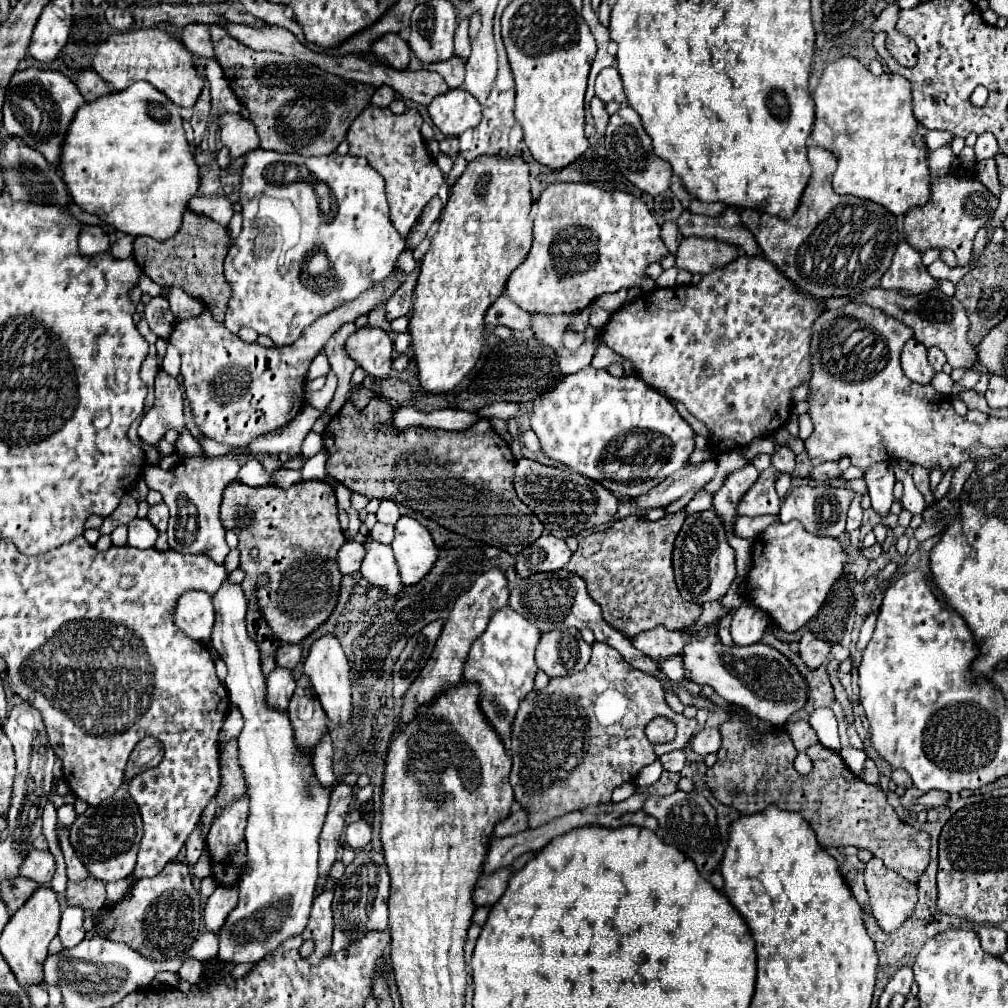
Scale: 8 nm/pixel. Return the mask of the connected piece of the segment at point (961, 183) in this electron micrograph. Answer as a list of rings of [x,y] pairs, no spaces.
[[[951,171],[945,177],[937,177],[931,183],[931,199],[923,207],[913,207],[903,219],[903,235],[909,245],[919,253],[925,253],[931,247],[951,249],[957,255],[959,267],[967,267],[971,259],[973,237],[979,227],[983,227],[995,213],[999,205],[997,197],[991,197],[991,191],[975,177],[961,171]]]

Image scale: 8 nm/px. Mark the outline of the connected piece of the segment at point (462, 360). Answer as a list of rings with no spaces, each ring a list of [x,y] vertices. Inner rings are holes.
[[[477,157],[475,161],[471,161],[467,165],[467,169],[463,171],[463,175],[459,177],[459,181],[453,185],[451,193],[449,193],[449,201],[443,209],[443,215],[439,217],[439,225],[433,231],[433,239],[431,239],[431,247],[425,253],[423,261],[421,261],[421,275],[417,279],[417,287],[415,287],[415,301],[413,301],[413,315],[409,319],[409,335],[411,335],[411,349],[415,353],[413,363],[417,367],[417,381],[423,393],[431,393],[431,395],[439,395],[439,393],[451,393],[469,373],[471,369],[477,365],[479,355],[485,347],[485,337],[487,337],[487,327],[485,327],[485,313],[487,309],[493,305],[493,301],[497,301],[497,297],[503,295],[503,289],[507,285],[507,277],[511,275],[511,271],[515,271],[525,259],[527,253],[531,249],[531,221],[529,221],[529,211],[531,211],[531,191],[529,191],[529,169],[527,163],[523,161],[523,157]]]

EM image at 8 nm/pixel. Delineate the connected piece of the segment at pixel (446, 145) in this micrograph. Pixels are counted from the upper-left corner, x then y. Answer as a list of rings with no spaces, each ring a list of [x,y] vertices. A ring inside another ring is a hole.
[[[447,137],[447,139],[443,139],[443,141],[439,143],[439,147],[441,147],[441,151],[443,151],[445,155],[455,157],[457,151],[459,151],[459,139],[457,139],[457,137]]]

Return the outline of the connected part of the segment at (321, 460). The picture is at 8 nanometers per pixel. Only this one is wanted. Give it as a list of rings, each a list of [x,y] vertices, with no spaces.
[[[323,449],[315,457],[311,457],[303,467],[303,479],[325,479],[325,463],[329,453]]]

